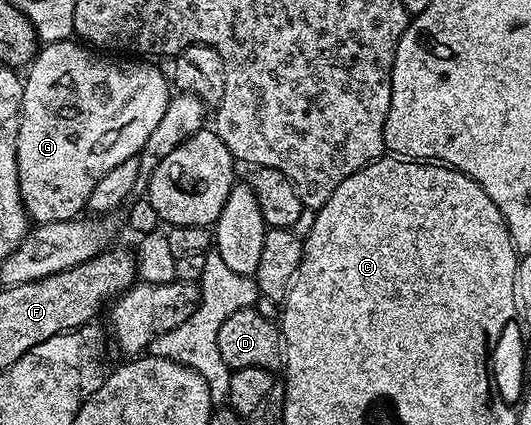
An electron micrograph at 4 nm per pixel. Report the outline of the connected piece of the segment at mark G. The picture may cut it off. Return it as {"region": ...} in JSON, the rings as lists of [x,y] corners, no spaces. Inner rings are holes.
{"region":[[[69,38],[67,40],[59,40],[53,44],[44,44],[43,47],[37,51],[30,67],[27,69],[28,76],[24,80],[24,97],[22,98],[22,106],[20,107],[20,129],[18,130],[18,138],[16,139],[16,157],[18,158],[18,186],[20,187],[20,197],[24,203],[24,211],[28,213],[29,217],[36,224],[49,224],[50,222],[58,222],[59,220],[75,220],[81,215],[80,211],[85,211],[88,208],[88,199],[90,194],[94,194],[94,186],[98,186],[98,181],[102,179],[106,174],[110,174],[110,170],[114,170],[114,166],[118,166],[121,162],[136,158],[142,148],[144,147],[147,138],[154,131],[154,126],[157,126],[158,122],[162,119],[162,114],[165,114],[167,104],[170,99],[170,91],[168,92],[168,84],[170,88],[170,80],[167,75],[164,76],[155,68],[152,64],[143,64],[143,59],[140,58],[117,58],[112,54],[101,54],[99,51],[93,50],[91,47],[85,46],[83,43],[77,42],[75,39]]]}

